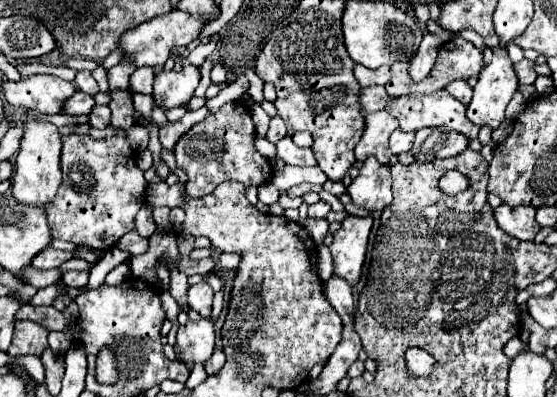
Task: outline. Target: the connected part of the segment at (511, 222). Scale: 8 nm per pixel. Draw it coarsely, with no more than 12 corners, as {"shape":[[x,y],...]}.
{"shape":[[501,203],[495,219],[505,233],[533,241],[541,229],[533,207]]}

